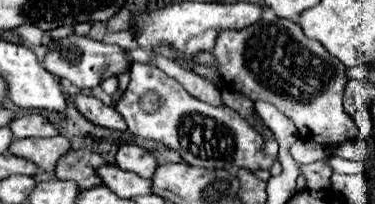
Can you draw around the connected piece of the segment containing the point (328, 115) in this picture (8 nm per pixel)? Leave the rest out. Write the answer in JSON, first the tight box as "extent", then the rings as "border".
{"extent":[195,20,359,146],"border":[[[259,20],[243,30],[225,30],[219,34],[213,52],[195,56],[195,62],[215,64],[231,90],[237,90],[251,100],[275,104],[295,122],[303,140],[337,146],[343,140],[359,136],[355,120],[343,110],[347,68],[319,42],[307,38],[299,24],[291,20]]]}

